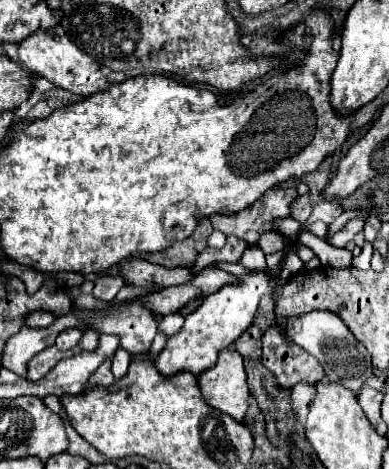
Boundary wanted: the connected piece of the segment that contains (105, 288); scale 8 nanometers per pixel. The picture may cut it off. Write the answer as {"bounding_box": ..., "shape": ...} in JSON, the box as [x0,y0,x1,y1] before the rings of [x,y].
{"bounding_box":[93,274,123,302],"shape":[[[103,274],[103,276],[99,276],[99,278],[95,280],[93,296],[99,298],[99,300],[110,302],[115,298],[121,286],[123,286],[121,276],[113,277],[109,274]]]}

